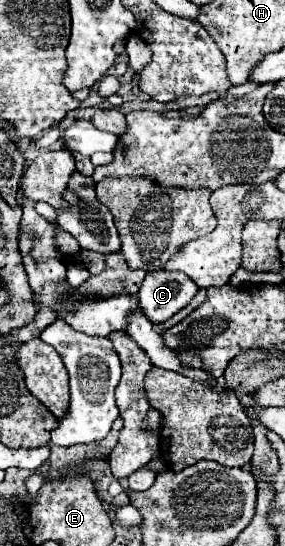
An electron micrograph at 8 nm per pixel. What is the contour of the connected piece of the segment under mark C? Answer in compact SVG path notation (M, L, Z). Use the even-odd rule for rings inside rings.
M181 271L147 273L137 293L143 313L151 323L163 323L189 305L199 287Z

